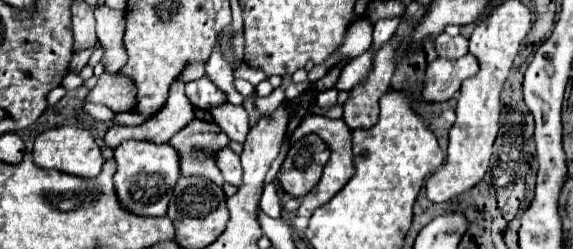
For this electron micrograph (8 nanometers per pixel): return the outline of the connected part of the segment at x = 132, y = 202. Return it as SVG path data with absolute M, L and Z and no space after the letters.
M127 140L115 148L117 172L115 188L121 204L139 216L165 216L173 188L181 176L179 152L169 144L155 144L151 140Z

